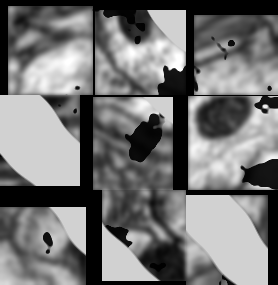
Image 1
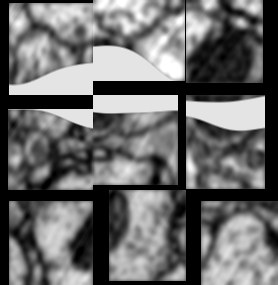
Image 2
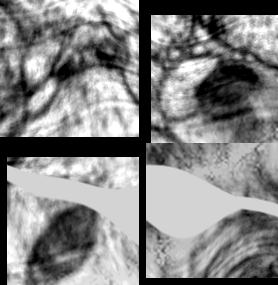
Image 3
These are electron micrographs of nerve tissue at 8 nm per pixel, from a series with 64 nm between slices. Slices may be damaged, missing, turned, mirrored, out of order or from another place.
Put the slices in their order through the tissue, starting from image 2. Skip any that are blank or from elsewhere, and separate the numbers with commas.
2, 1, 3

